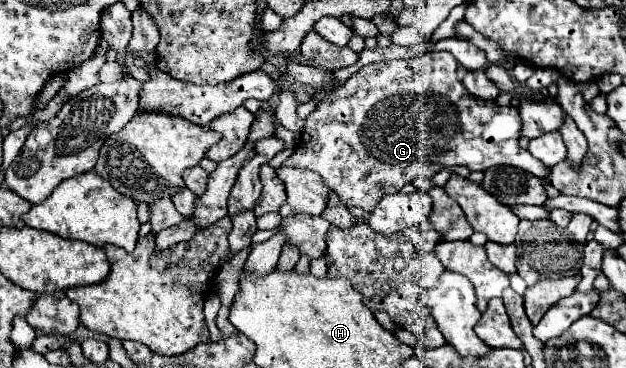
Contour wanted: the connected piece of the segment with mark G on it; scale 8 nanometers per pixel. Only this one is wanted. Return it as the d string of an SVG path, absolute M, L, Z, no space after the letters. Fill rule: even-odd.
M450 52L420 54L410 60L386 60L360 68L340 88L318 104L304 120L300 144L282 166L304 168L320 174L322 182L332 188L346 206L358 206L372 212L382 196L396 194L416 176L432 178L442 168L468 166L470 170L486 170L492 166L518 166L538 178L548 174L548 168L518 146L520 116L516 106L500 106L496 100L480 100L472 96L456 76L456 60Z

